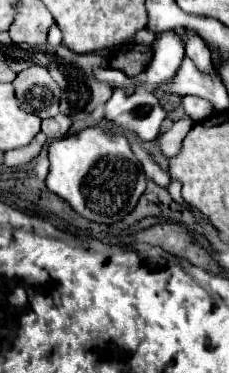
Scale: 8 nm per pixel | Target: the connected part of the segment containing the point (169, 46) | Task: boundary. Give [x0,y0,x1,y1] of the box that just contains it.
[147,32,185,88]

